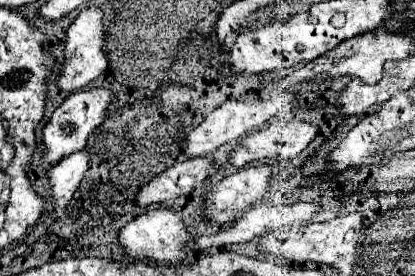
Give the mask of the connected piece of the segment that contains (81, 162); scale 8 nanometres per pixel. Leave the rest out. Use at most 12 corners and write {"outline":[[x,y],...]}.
{"outline":[[88,150],[50,168],[52,196],[70,202],[90,170]]}

